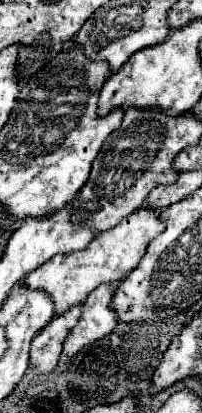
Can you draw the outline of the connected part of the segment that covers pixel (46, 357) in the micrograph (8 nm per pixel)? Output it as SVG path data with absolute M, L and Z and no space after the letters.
M82 304L74 306L72 310L68 310L58 318L52 318L52 322L38 332L38 336L32 340L30 350L30 366L32 366L30 370L34 374L48 374L58 366L62 344L72 326L76 326L76 322L80 320L80 314Z

